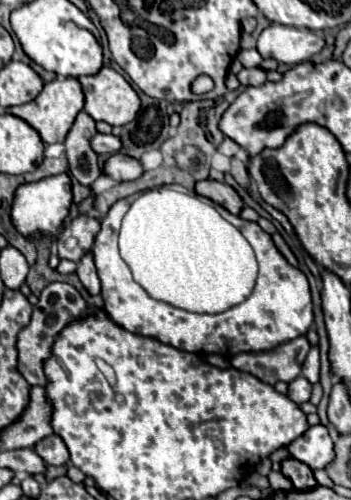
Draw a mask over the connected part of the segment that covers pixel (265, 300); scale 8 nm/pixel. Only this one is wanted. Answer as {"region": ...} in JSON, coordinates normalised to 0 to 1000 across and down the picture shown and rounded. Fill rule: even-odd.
{"region":[[[385,386],[373,394],[333,402],[328,410],[316,410],[305,430],[288,438],[288,458],[265,486],[265,510],[271,510],[276,546],[288,558],[288,594],[299,602],[299,622],[333,650],[356,654],[373,666],[436,674],[470,690],[487,690],[487,694],[504,694],[521,702],[556,702],[556,706],[584,706],[584,710],[618,706],[618,710],[641,710],[641,714],[675,710],[675,706],[766,702],[812,682],[875,670],[875,662],[892,646],[892,610],[886,610],[875,554],[846,534],[818,526],[818,518],[778,490],[766,466],[755,466],[732,446],[698,442],[681,430],[658,430],[618,406],[607,406],[607,414],[692,466],[692,474],[715,486],[715,494],[732,510],[738,554],[732,554],[721,586],[692,606],[681,606],[635,626],[613,626],[613,630],[538,626],[538,622],[499,618],[476,606],[430,598],[379,562],[373,542],[339,514],[339,494],[333,494],[345,434],[368,422],[373,406],[390,394],[396,390]]]}

